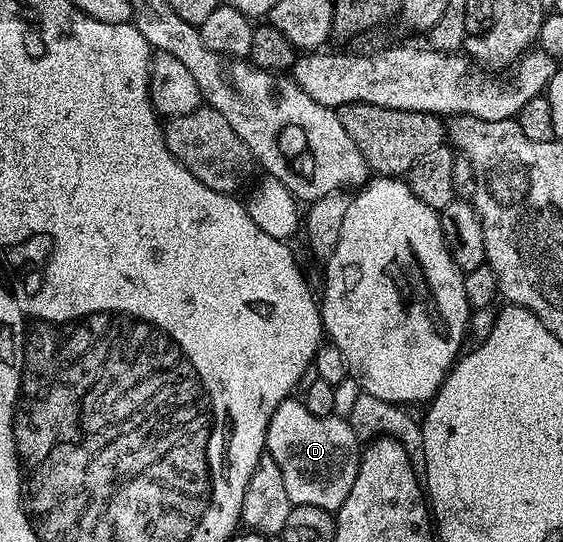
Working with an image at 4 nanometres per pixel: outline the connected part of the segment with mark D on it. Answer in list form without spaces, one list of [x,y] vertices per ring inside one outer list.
[[[287,397],[274,410],[266,429],[265,454],[279,467],[286,499],[294,505],[316,505],[336,513],[356,481],[360,440],[345,418],[337,414],[316,417],[297,398]]]

